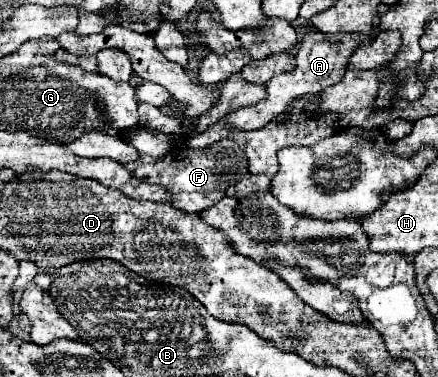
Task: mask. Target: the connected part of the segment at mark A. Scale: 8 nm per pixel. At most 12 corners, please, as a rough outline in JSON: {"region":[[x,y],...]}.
{"region":[[309,33],[295,67],[269,81],[265,101],[227,113],[231,129],[261,129],[305,93],[341,81],[371,35]]}

